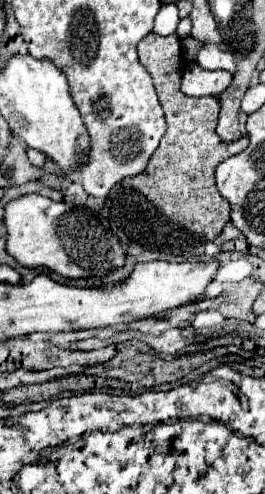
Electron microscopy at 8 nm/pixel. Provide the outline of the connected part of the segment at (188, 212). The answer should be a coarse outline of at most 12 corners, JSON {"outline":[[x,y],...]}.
{"outline":[[176,34],[138,56],[168,130],[102,216],[126,246],[200,256],[230,222],[216,98],[182,94]]}

